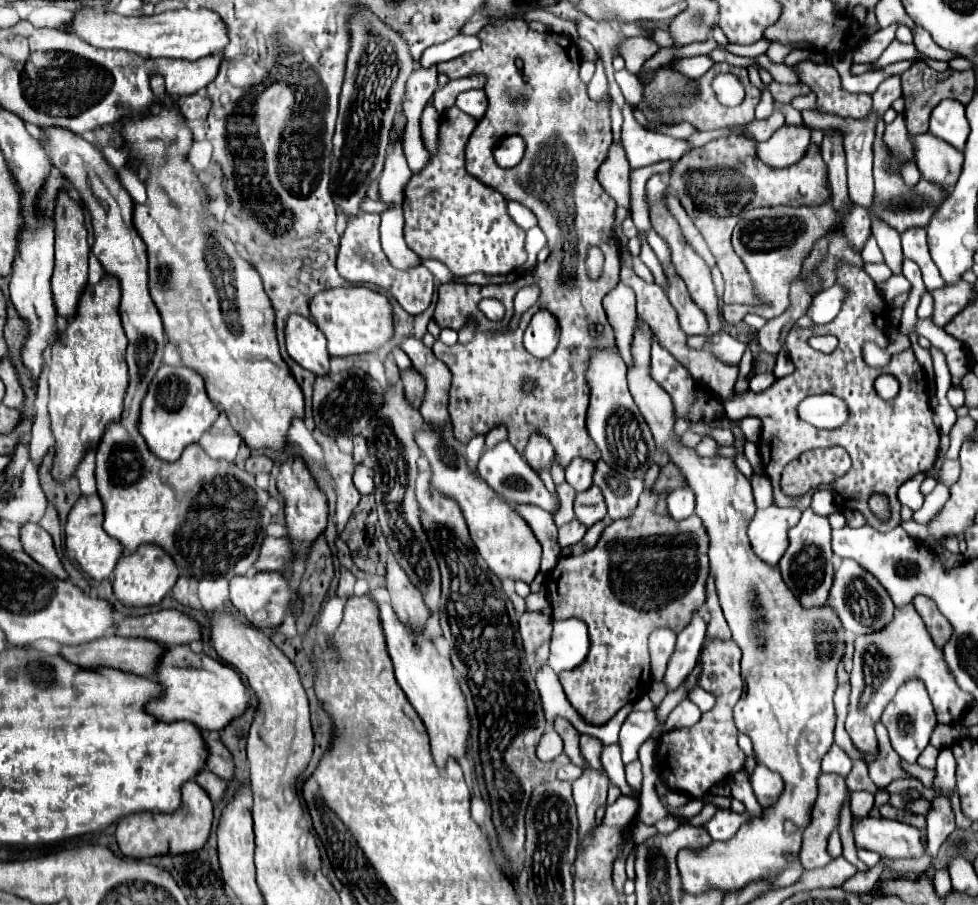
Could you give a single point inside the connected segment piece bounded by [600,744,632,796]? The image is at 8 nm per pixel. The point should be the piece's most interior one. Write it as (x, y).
(611, 760)

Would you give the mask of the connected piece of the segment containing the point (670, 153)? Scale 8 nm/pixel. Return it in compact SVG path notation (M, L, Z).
M630 104L624 106L622 114L624 114L622 146L626 150L630 168L642 168L642 166L662 162L662 160L676 162L682 154L686 154L690 150L690 146L684 140L676 140L672 136L654 134L650 130L644 130L634 120Z

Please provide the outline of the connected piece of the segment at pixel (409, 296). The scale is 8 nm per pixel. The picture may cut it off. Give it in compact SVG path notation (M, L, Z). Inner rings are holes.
M358 214L356 218L348 220L348 226L340 238L340 250L338 250L338 274L348 282L360 282L360 284L376 284L390 292L396 302L408 312L408 314L420 314L424 312L434 294L434 276L424 270L424 266L416 266L412 270L396 270L386 254L380 248L378 240L378 226L380 216L376 214Z

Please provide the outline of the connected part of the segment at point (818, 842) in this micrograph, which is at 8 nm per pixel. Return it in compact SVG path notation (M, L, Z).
M822 772L818 780L820 794L812 812L812 824L804 832L804 844L800 852L804 870L824 868L832 860L828 854L828 838L834 830L838 830L842 806L850 796L844 776Z

